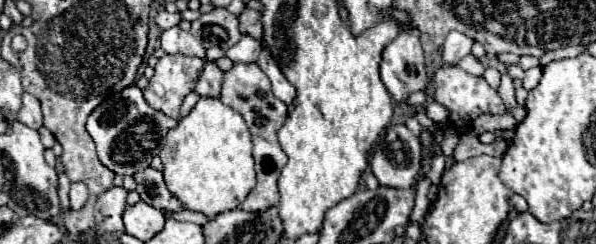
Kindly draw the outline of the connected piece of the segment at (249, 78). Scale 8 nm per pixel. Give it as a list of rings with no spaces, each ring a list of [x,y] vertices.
[[[234,62],[234,66],[228,72],[224,72],[220,100],[226,106],[230,106],[232,110],[236,110],[238,114],[242,114],[242,118],[246,120],[250,134],[252,134],[252,156],[254,156],[254,162],[256,162],[256,186],[248,194],[248,198],[240,204],[240,208],[246,210],[246,212],[266,212],[268,208],[276,206],[278,200],[280,200],[276,180],[278,180],[278,176],[280,176],[280,172],[286,164],[286,154],[280,148],[276,134],[278,134],[278,128],[284,124],[284,120],[288,116],[286,104],[272,94],[270,80],[260,70],[260,66],[256,62],[250,62],[250,64]]]

